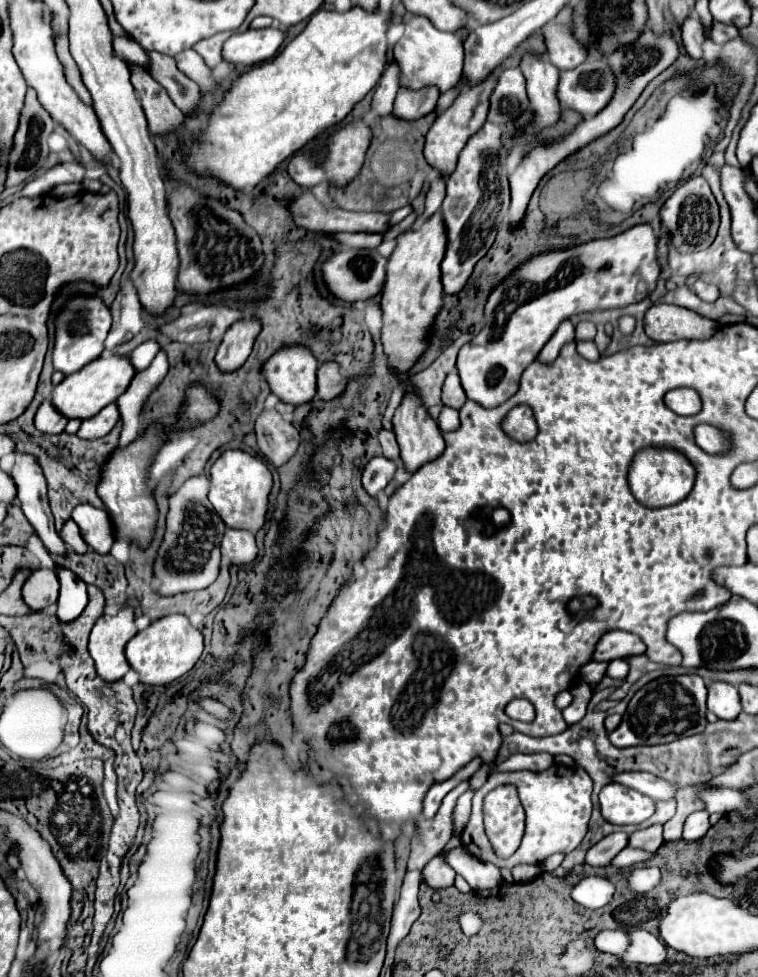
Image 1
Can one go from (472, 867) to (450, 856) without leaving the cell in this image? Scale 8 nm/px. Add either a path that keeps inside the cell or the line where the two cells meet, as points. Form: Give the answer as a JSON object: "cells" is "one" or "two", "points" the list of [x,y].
{"cells":"one","points":[[461,861]]}

